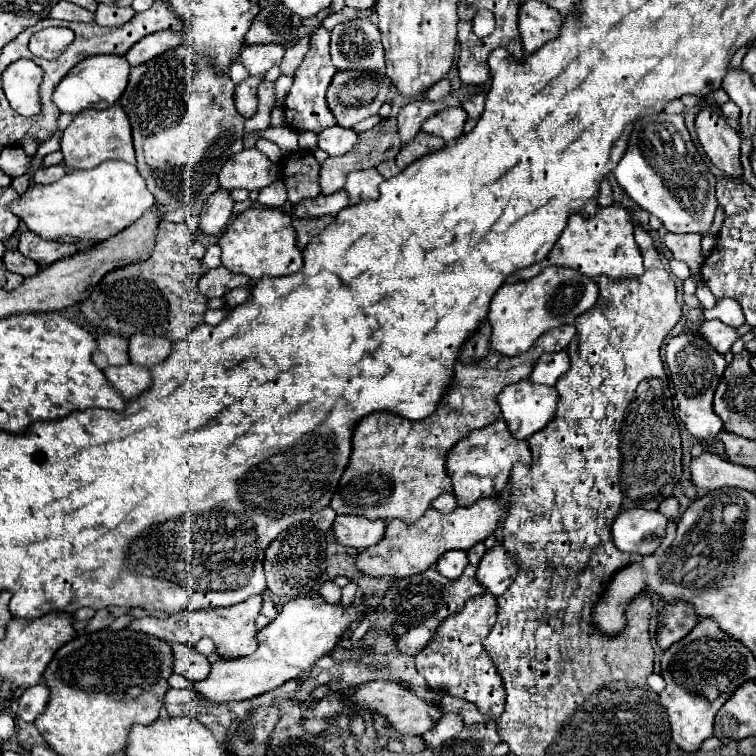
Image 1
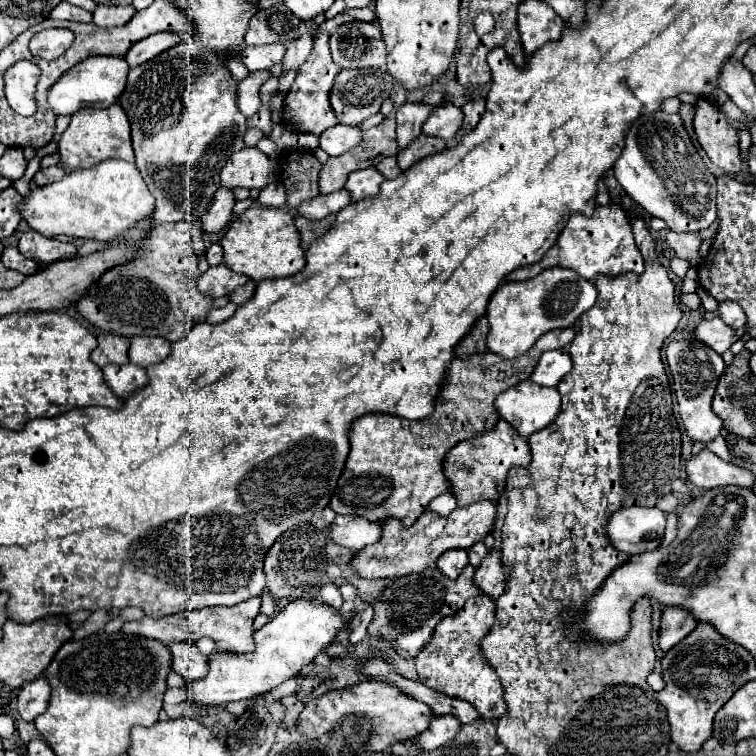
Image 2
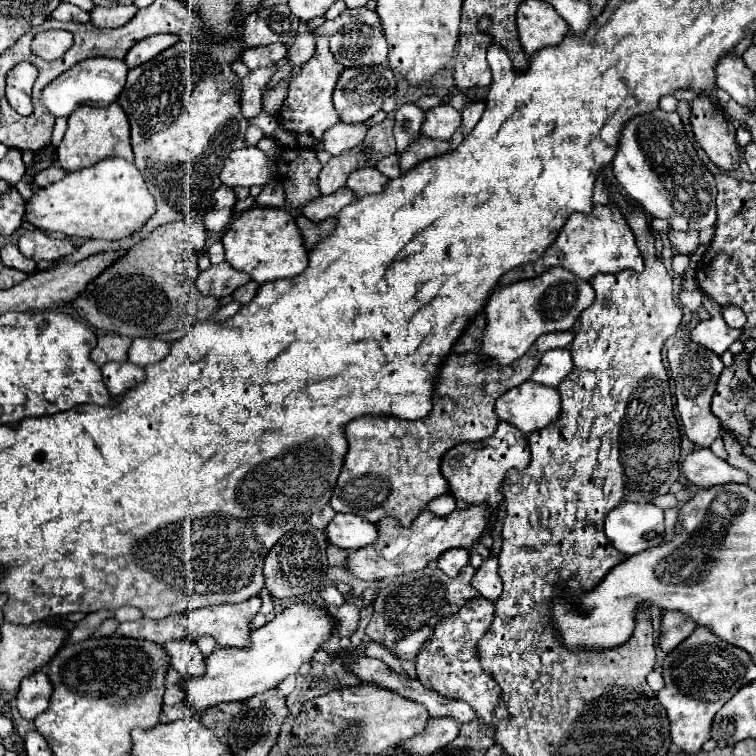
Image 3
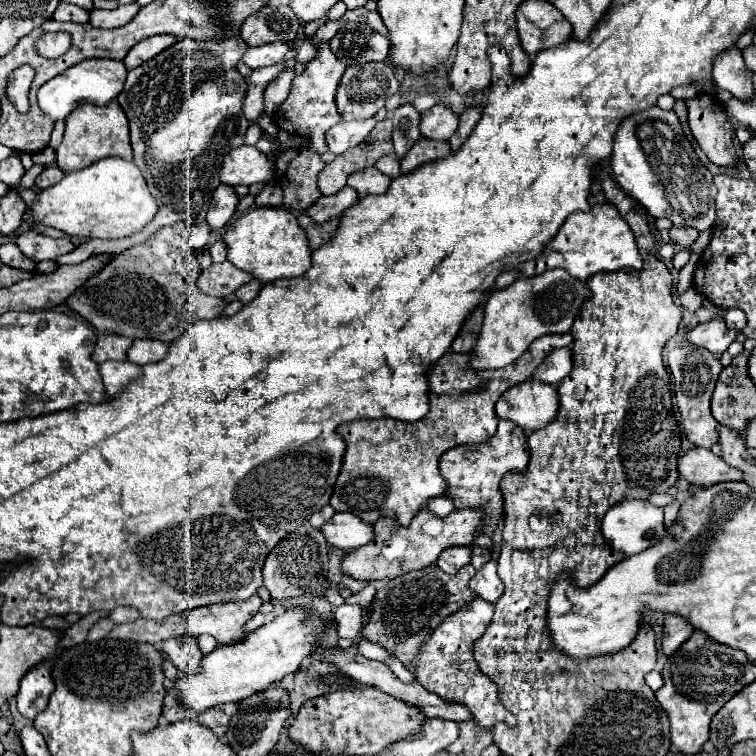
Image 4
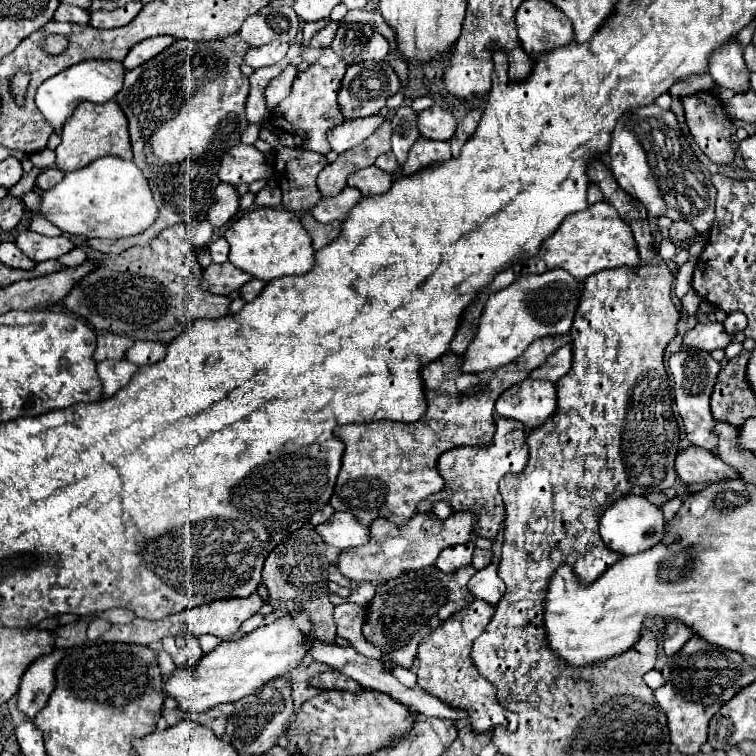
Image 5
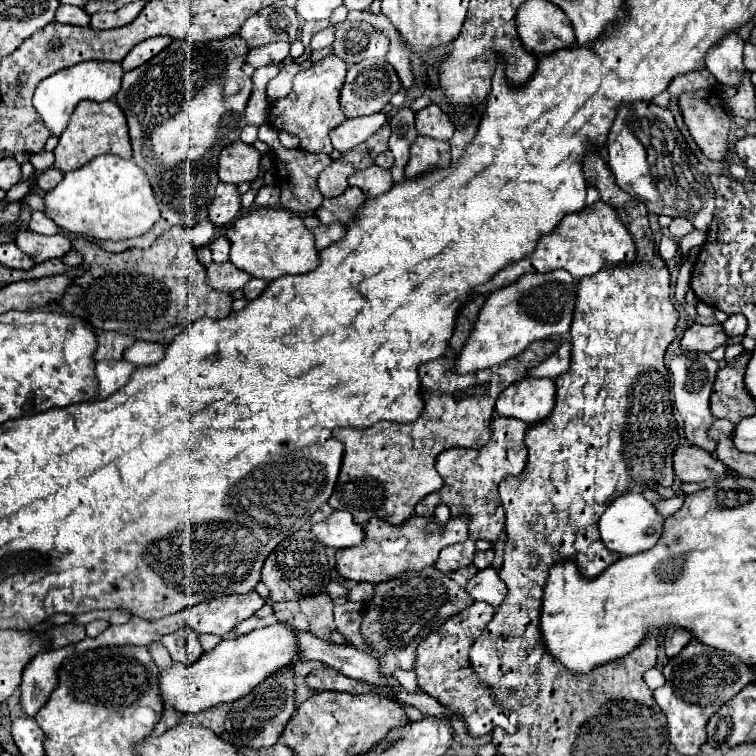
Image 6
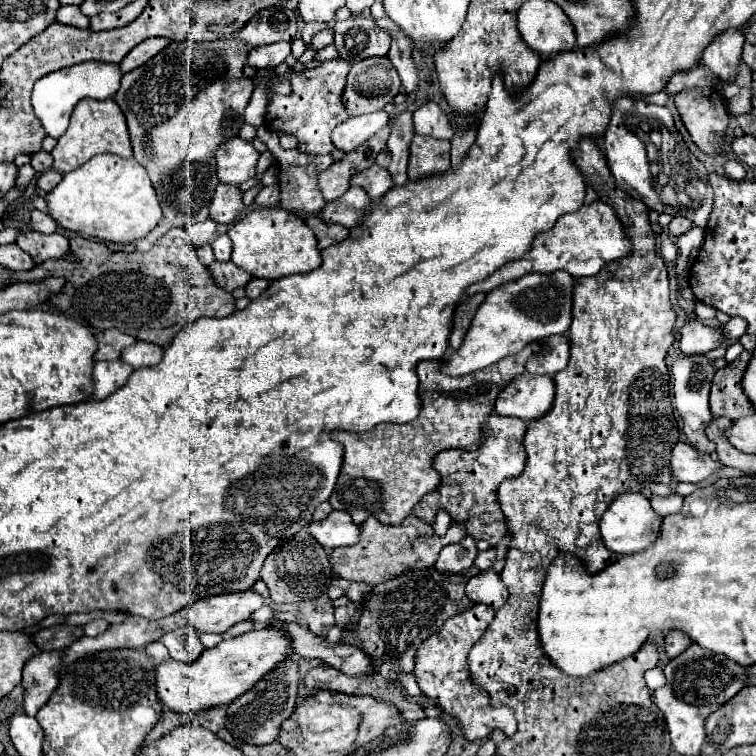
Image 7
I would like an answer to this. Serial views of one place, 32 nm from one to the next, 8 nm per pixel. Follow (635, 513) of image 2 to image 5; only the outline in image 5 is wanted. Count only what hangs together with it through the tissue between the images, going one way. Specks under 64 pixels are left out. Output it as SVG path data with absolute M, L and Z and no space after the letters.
M624 496L622 500L618 500L618 504L612 504L604 512L604 516L600 520L600 534L602 534L602 540L606 542L606 546L612 548L614 552L620 552L624 556L644 552L644 550L656 546L664 536L662 510L654 504L650 504L644 496Z

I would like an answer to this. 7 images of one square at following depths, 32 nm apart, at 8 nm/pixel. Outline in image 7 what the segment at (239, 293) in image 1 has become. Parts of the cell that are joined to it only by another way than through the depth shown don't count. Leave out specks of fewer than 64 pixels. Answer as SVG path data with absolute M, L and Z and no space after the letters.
M252 278L246 286L244 286L244 290L246 290L246 298L250 298L250 300L254 300L254 298L258 298L266 288L268 288L268 280L260 280L260 278Z

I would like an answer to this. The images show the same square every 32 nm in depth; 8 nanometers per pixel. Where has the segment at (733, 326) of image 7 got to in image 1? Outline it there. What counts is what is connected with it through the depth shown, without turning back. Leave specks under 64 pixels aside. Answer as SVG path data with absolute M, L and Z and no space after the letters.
M722 298L722 300L718 300L714 308L706 310L706 314L708 314L708 318L718 318L724 324L730 324L734 328L738 328L738 326L744 324L740 304L734 298Z

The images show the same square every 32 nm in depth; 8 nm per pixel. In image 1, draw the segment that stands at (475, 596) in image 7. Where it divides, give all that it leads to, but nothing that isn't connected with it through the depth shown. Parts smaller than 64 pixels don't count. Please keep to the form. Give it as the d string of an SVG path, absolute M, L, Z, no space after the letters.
M502 544L490 548L482 556L476 572L478 582L482 582L486 592L494 596L502 596L516 574L518 574L518 560L514 554L506 552Z

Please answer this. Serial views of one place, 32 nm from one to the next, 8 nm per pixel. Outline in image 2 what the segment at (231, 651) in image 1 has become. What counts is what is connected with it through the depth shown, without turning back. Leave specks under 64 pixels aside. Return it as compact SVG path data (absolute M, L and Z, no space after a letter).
M254 596L242 604L234 604L230 608L204 608L204 610L192 610L192 612L178 612L164 618L148 618L136 622L126 622L124 632L146 636L160 640L164 644L170 642L186 642L186 640L200 640L204 636L210 636L216 642L218 652L232 652L232 654L244 654L254 650L254 618L260 612L260 596Z

